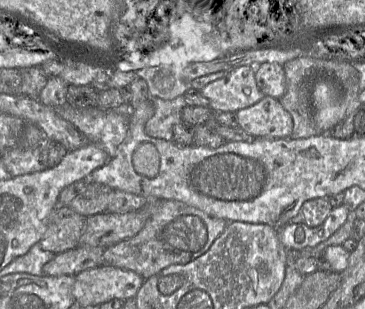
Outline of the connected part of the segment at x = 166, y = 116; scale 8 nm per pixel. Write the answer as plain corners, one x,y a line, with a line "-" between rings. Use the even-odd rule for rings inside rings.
184,94
173,100
151,97
154,114
145,124
145,133
153,138
173,141
173,127
181,122
181,111
187,106

